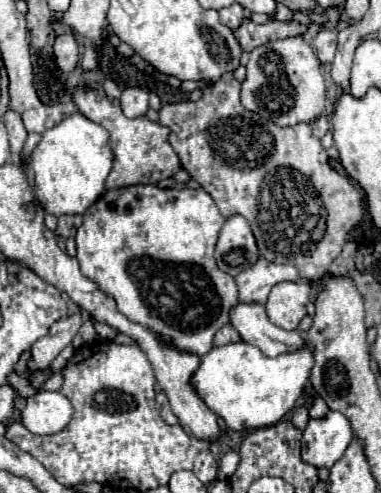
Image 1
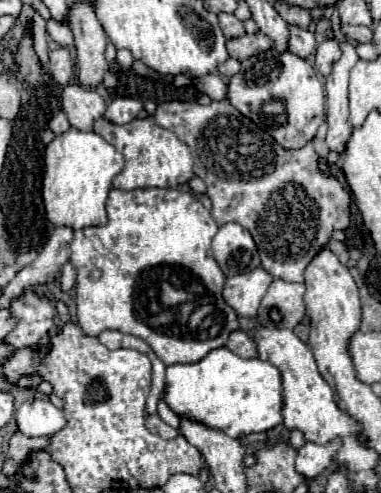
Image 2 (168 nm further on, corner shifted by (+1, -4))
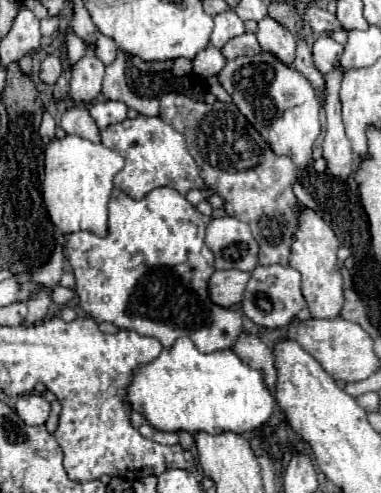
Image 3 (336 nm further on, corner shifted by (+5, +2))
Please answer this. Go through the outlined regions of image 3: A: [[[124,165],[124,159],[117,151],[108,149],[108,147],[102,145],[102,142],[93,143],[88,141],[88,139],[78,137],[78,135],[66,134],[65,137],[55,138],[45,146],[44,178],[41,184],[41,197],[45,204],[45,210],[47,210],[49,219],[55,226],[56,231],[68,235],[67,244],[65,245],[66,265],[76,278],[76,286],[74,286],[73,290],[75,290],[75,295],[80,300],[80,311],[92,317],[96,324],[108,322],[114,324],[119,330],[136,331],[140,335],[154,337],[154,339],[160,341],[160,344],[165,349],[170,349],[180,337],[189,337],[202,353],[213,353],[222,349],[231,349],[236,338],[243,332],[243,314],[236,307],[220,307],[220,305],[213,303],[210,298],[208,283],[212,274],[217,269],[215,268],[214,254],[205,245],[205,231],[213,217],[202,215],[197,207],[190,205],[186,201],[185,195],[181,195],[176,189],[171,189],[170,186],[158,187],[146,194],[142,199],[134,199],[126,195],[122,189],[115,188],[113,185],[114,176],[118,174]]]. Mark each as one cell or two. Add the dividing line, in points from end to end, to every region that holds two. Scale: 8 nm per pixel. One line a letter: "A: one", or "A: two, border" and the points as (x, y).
A: two, border (114, 188), (106, 204), (108, 218), (104, 235), (90, 230), (76, 230), (67, 234)

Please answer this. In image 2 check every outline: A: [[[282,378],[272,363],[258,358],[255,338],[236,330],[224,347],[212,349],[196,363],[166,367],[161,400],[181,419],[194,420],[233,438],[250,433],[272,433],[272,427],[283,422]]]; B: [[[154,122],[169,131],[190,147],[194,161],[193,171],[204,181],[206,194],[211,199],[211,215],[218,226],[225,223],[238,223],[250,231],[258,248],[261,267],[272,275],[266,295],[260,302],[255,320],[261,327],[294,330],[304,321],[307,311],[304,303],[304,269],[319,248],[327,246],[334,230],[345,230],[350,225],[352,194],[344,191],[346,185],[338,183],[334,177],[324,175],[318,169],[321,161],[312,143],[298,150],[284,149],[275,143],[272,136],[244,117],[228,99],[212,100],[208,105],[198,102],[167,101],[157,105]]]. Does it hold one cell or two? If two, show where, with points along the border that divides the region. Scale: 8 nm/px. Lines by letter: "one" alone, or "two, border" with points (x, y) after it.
A: two, border (224, 346), (243, 358), (257, 358)
B: two, border (273, 278), (288, 280), (302, 283)

